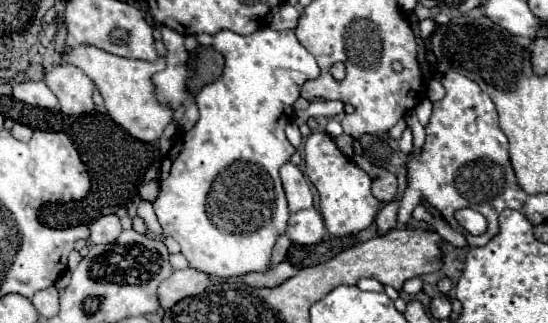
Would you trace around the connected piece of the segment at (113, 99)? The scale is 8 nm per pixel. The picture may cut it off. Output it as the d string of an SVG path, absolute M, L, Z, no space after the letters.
M78 47L70 55L62 57L62 63L64 61L80 67L96 83L96 87L100 89L100 93L104 97L108 115L118 125L122 125L132 137L146 141L146 143L152 143L162 137L166 125L174 117L174 109L156 97L156 87L152 83L152 75L166 67L166 57L160 57L158 61L148 63L148 61L118 57L118 55L100 51L96 47Z

